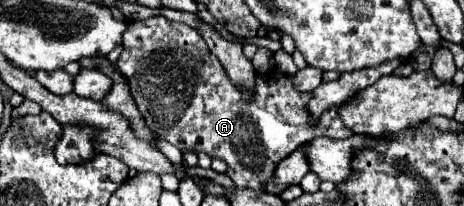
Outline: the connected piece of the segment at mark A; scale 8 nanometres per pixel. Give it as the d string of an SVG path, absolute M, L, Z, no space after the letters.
M162 16L128 24L128 30L124 32L124 52L118 58L118 68L130 82L130 94L136 102L136 108L144 116L146 126L156 136L178 146L184 152L206 152L210 158L224 160L228 166L226 174L238 188L262 190L266 180L272 178L276 164L312 138L328 136L344 140L354 134L344 126L338 114L340 106L328 108L318 120L314 120L306 108L312 92L298 92L293 85L293 77L278 70L256 73L256 86L252 90L232 84L220 60L210 54L206 42L192 26L170 22Z

